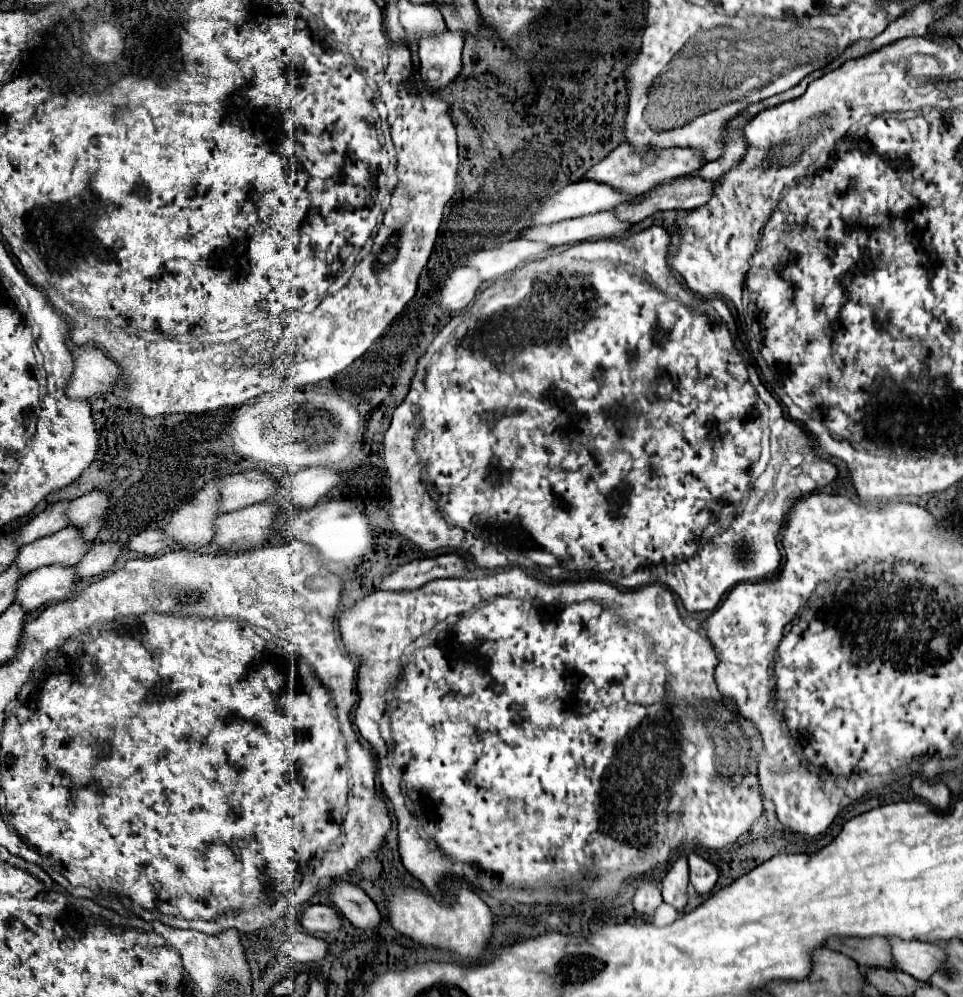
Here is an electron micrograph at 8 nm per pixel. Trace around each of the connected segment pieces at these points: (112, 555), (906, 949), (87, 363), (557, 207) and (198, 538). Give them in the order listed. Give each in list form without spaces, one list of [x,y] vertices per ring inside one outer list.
[[[96,542],[88,550],[88,554],[82,558],[82,562],[76,564],[76,576],[84,580],[84,578],[92,578],[92,576],[108,572],[118,562],[122,552],[124,548],[118,542],[104,542],[104,544]]]
[[[888,938],[892,944],[892,954],[896,958],[896,968],[918,978],[930,980],[934,972],[944,968],[946,952],[936,944],[926,944],[918,940]]]
[[[86,346],[74,358],[74,374],[72,382],[66,388],[66,394],[80,400],[104,398],[114,388],[118,378],[120,372],[116,364],[98,348]]]
[[[582,180],[568,184],[552,198],[544,200],[540,210],[532,216],[532,224],[552,224],[566,218],[578,218],[586,214],[594,214],[600,210],[612,210],[624,202],[636,202],[640,196],[624,196],[624,192],[616,192],[616,188],[608,188],[608,184],[596,184],[594,180]]]
[[[210,480],[190,504],[182,506],[172,520],[164,526],[164,532],[172,536],[180,548],[200,548],[208,544],[216,532],[216,504],[218,504],[216,480]]]

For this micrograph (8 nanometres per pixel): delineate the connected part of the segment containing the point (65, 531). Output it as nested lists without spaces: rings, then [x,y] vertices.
[[[66,526],[52,536],[44,536],[40,542],[26,544],[16,558],[16,564],[22,574],[50,564],[72,566],[80,562],[80,556],[84,556],[88,546],[92,546],[92,542],[84,544],[84,540],[80,540],[80,532],[76,532],[72,526]]]

